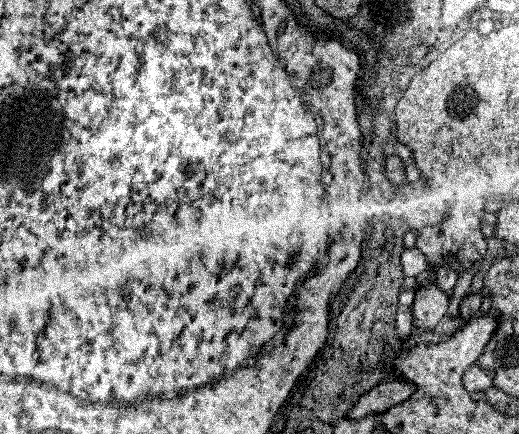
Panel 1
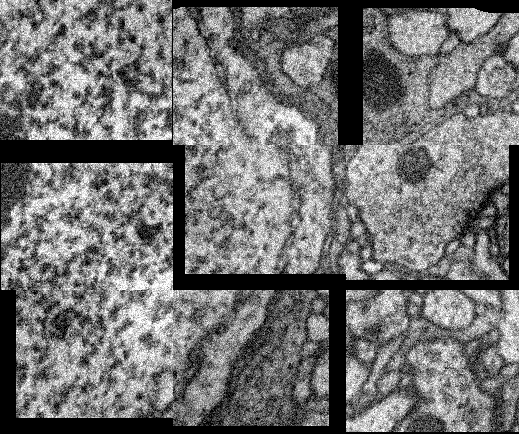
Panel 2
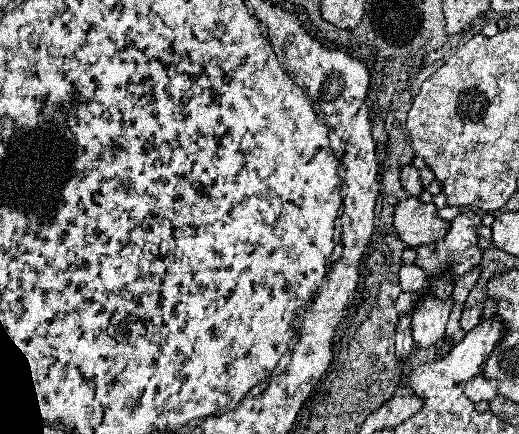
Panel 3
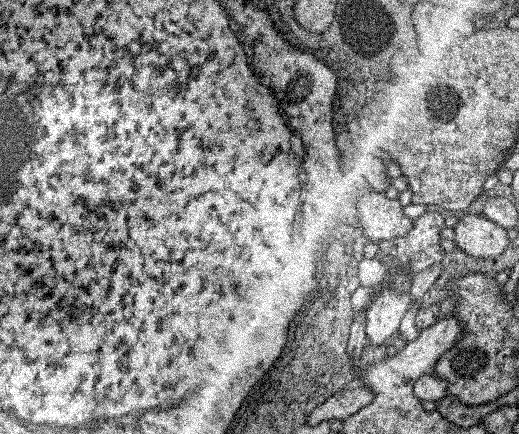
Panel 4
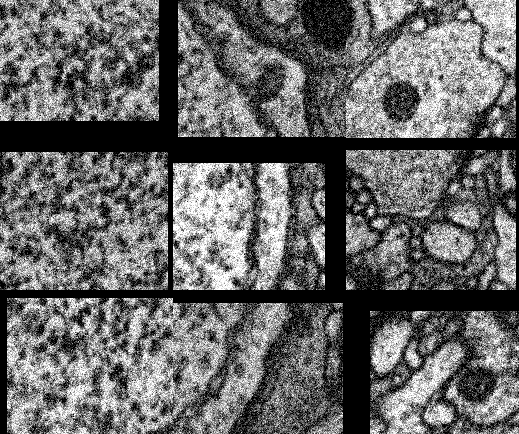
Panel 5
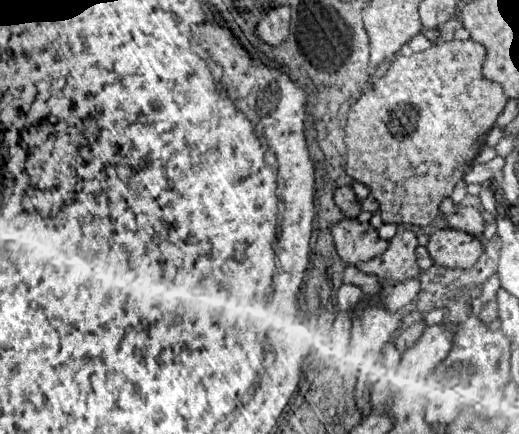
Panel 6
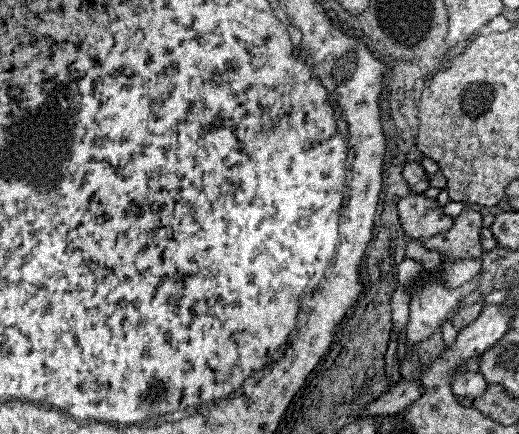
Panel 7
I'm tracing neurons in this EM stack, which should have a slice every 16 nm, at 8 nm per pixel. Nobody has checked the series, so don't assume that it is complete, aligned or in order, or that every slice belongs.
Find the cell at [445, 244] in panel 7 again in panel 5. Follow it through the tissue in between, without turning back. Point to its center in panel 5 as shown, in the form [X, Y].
[390, 259]

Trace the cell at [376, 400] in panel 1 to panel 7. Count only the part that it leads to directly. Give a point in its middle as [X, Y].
[394, 402]

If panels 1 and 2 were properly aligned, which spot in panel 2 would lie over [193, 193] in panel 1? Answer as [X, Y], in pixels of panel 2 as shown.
[148, 257]

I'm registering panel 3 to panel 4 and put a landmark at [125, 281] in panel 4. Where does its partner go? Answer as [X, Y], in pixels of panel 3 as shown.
[176, 291]

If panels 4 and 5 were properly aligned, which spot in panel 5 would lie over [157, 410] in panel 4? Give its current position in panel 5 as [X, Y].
[158, 433]

